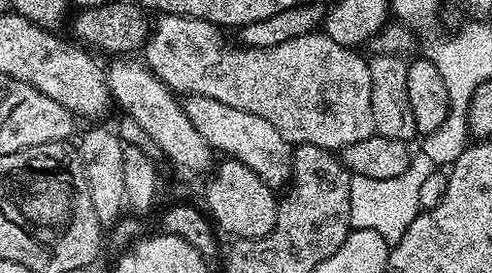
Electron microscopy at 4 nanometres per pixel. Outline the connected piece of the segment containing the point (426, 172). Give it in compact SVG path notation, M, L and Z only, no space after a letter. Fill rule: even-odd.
M414 155L410 158L408 171L396 175L396 179L368 179L351 176L350 179L350 224L354 229L376 231L387 241L399 241L408 227L417 219L422 205L422 188L430 177L432 166L427 157Z

